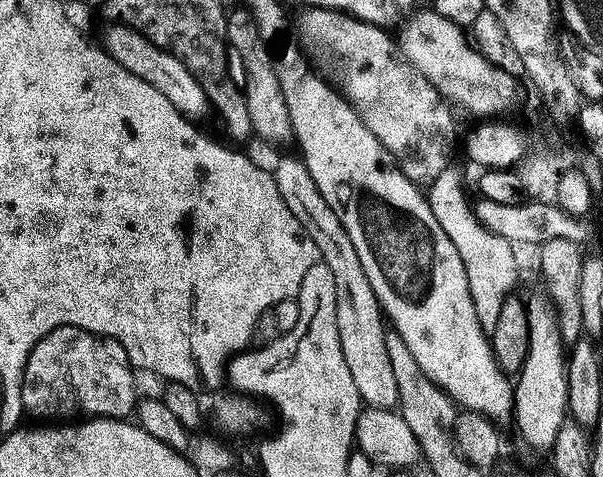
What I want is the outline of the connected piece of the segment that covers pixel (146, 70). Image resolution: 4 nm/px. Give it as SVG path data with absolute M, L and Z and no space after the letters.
M114 23L109 27L111 28L105 32L103 47L111 59L119 62L119 66L135 74L135 78L143 78L143 82L151 82L151 86L155 86L155 90L159 90L159 94L163 94L167 102L175 106L175 110L179 110L190 120L201 122L208 112L210 114L211 103L208 94L183 60L176 57L173 52L166 52L153 44L143 32L133 27L126 27L123 23Z

